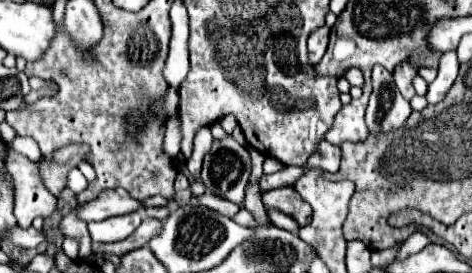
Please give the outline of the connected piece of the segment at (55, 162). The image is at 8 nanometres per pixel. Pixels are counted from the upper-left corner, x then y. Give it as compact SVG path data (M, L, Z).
M65 146L65 148L55 150L51 160L47 160L47 158L39 160L37 168L39 168L39 174L41 174L43 186L51 194L59 196L61 190L65 188L67 172L71 168L75 168L81 160L85 160L85 152L87 152L87 146Z

